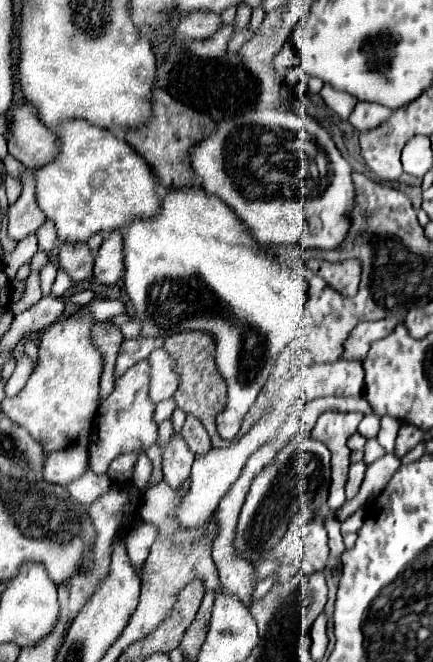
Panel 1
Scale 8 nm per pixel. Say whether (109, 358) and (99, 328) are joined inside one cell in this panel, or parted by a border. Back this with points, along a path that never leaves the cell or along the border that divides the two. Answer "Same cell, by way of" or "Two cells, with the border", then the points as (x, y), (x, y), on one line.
Same cell, by way of (105, 343)

